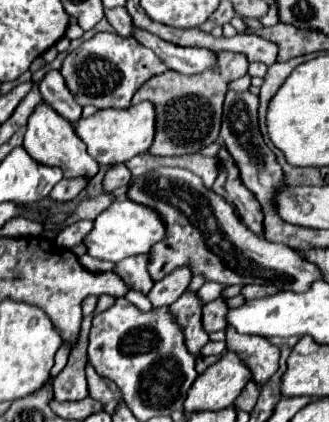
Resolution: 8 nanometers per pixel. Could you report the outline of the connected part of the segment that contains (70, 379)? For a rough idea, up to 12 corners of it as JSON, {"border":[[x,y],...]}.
{"border":[[94,314],[82,320],[76,348],[54,378],[54,398],[76,402],[88,396],[84,362]]}

